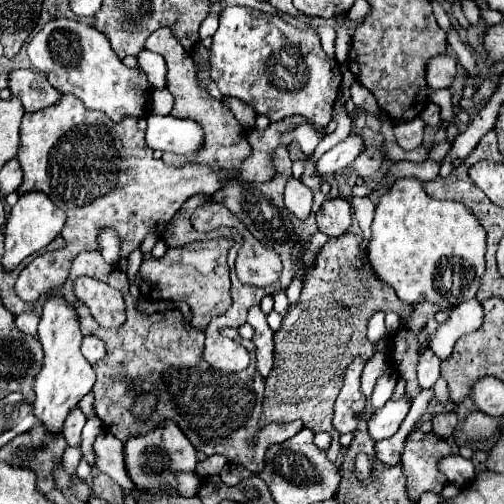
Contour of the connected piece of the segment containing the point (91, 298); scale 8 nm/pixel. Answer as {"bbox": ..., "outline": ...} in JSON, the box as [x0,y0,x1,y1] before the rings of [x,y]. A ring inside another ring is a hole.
{"bbox":[73,277,125,329],"outline":[[[79,277],[73,283],[75,297],[87,305],[93,319],[103,329],[117,329],[125,323],[125,301],[123,295],[115,289],[109,289],[107,283],[101,283],[91,277]]]}

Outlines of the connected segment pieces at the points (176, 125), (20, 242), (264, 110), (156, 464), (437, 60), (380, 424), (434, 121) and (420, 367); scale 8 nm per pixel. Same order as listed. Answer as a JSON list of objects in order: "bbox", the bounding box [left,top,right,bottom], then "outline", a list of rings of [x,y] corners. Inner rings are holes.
[{"bbox":[147,115,205,155],"outline":[[[171,115],[147,117],[147,145],[151,149],[177,155],[197,153],[205,143],[203,127],[191,119],[175,119]]]},{"bbox":[1,191,65,271],"outline":[[[31,191],[31,193],[21,195],[9,213],[9,219],[7,219],[7,225],[3,231],[3,235],[5,235],[5,255],[1,261],[3,269],[5,271],[17,269],[17,265],[23,259],[31,257],[33,253],[41,251],[43,247],[47,247],[61,233],[63,225],[65,225],[65,213],[59,207],[55,207],[53,201],[45,193]]]},{"bbox":[209,5,341,129],"outline":[[[239,5],[225,7],[221,13],[219,29],[213,37],[213,47],[209,55],[211,55],[211,77],[215,79],[223,95],[233,95],[241,99],[243,103],[253,107],[255,113],[269,117],[269,121],[301,115],[317,129],[323,129],[329,125],[333,105],[341,85],[341,71],[339,71],[339,63],[321,49],[319,35],[313,27],[297,29],[291,23],[283,21],[281,17],[263,13],[263,11],[255,11]]]},{"bbox":[125,421,197,493],"outline":[[[165,421],[159,429],[147,435],[139,435],[135,439],[131,437],[125,445],[125,461],[127,461],[127,473],[131,475],[139,491],[159,493],[173,489],[175,471],[195,471],[197,453],[191,441],[183,435],[183,431],[173,421]]]},{"bbox":[425,55,457,89],"outline":[[[449,55],[431,57],[425,71],[427,85],[433,89],[447,89],[455,77],[455,67],[457,67],[457,61]]]},{"bbox":[369,395,411,441],"outline":[[[401,395],[399,399],[389,399],[381,409],[373,413],[369,419],[369,435],[373,441],[381,441],[391,437],[411,409],[409,395]]]},{"bbox":[421,103,441,127],"outline":[[[429,103],[429,105],[427,105],[423,111],[421,111],[421,119],[423,119],[423,121],[429,125],[429,127],[437,127],[437,125],[439,125],[439,121],[441,121],[439,113],[441,113],[439,105]]]},{"bbox":[417,349,441,389],"outline":[[[427,349],[427,353],[423,353],[423,357],[419,359],[419,363],[417,363],[417,379],[419,379],[419,385],[423,389],[429,389],[437,381],[439,363],[441,361],[437,359],[437,355],[431,349]]]}]

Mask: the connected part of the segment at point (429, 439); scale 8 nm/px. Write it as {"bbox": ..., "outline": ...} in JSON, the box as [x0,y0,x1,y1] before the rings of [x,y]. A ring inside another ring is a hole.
{"bbox":[401,431,459,503],"outline":[[[411,431],[407,435],[405,451],[401,455],[401,469],[407,477],[407,495],[413,503],[417,503],[419,495],[425,491],[441,495],[449,481],[439,471],[439,461],[455,453],[459,453],[459,447],[453,439],[427,435],[421,431]]]}

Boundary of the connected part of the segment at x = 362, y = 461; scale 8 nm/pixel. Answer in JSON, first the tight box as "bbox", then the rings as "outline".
{"bbox":[355,455,371,479],"outline":[[[359,455],[359,457],[357,457],[355,475],[357,475],[359,479],[369,479],[369,475],[371,475],[371,463],[369,463],[369,457],[367,457],[367,455]]]}

